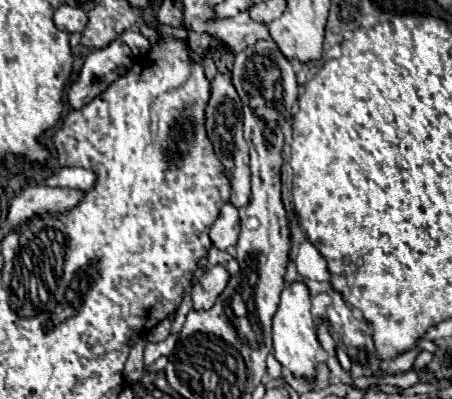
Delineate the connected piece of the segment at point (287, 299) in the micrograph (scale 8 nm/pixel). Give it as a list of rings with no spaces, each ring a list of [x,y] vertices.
[[[300,281],[286,287],[280,295],[280,305],[274,315],[274,357],[282,363],[284,369],[288,369],[292,375],[314,381],[316,379],[316,353],[320,349],[318,337],[316,337],[316,323],[310,313],[310,293],[308,287]]]

